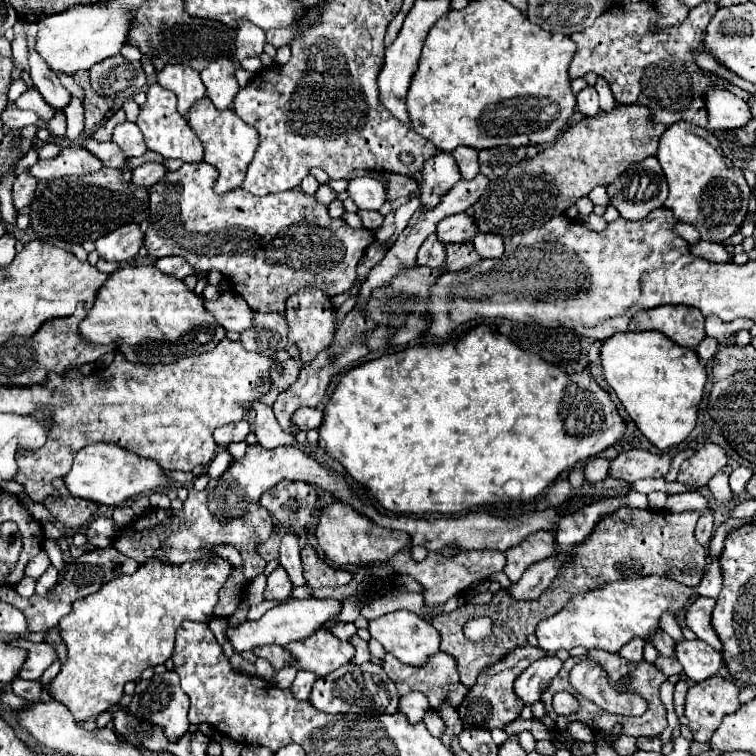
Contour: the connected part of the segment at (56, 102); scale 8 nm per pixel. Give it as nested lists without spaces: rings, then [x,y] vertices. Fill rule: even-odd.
[[[22,23],[22,25],[24,25],[26,37],[28,37],[28,47],[30,47],[30,77],[34,81],[34,87],[40,91],[40,95],[44,97],[44,101],[48,105],[62,111],[70,103],[70,93],[62,87],[58,77],[42,63],[42,59],[38,59],[38,55],[34,55],[34,39],[36,39],[38,29],[30,23]]]

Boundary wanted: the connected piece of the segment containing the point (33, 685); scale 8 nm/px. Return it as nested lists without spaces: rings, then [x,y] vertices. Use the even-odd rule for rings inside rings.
[[[16,677],[12,683],[10,683],[10,687],[12,687],[12,691],[18,695],[18,697],[22,697],[22,699],[26,699],[26,701],[40,701],[40,695],[42,695],[42,685],[40,685],[40,681],[24,681],[24,679],[20,679],[20,677]]]

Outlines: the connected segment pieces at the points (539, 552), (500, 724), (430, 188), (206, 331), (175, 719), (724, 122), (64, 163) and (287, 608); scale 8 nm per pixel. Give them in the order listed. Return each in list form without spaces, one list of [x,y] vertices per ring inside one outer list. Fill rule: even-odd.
[[[538,531],[526,537],[520,545],[506,549],[504,573],[512,583],[516,583],[532,563],[554,555],[554,549],[556,549],[554,531]]]
[[[522,645],[522,647],[516,647],[514,651],[510,651],[504,659],[500,659],[494,665],[486,667],[478,675],[476,685],[470,687],[466,699],[458,707],[458,713],[462,715],[464,729],[474,729],[474,727],[482,727],[482,729],[494,729],[494,727],[498,727],[498,729],[504,729],[504,725],[508,725],[510,721],[518,719],[524,703],[522,703],[522,699],[518,699],[518,695],[512,689],[514,681],[516,681],[516,677],[528,665],[532,665],[536,659],[542,659],[542,657],[546,657],[546,653],[540,647]]]
[[[438,153],[424,163],[420,179],[420,209],[430,209],[440,203],[458,181],[462,179],[460,169],[450,153]]]
[[[154,265],[116,269],[98,289],[94,307],[78,325],[78,333],[88,343],[116,343],[116,351],[140,365],[166,365],[194,357],[214,349],[226,337],[226,329],[218,327],[202,307],[202,297],[172,275],[160,273]]]
[[[160,671],[160,673],[154,673],[150,679],[138,681],[136,693],[132,695],[132,703],[130,703],[128,711],[142,719],[148,719],[154,725],[160,725],[166,731],[166,737],[170,741],[174,741],[174,739],[180,739],[180,735],[184,735],[190,727],[188,707],[190,707],[190,701],[188,701],[188,695],[180,689],[178,673],[176,671]]]
[[[708,89],[704,93],[704,107],[708,111],[708,129],[734,129],[750,121],[748,103],[730,91]]]
[[[66,147],[54,159],[48,159],[48,161],[38,159],[28,169],[28,173],[38,181],[52,181],[52,179],[70,177],[70,175],[94,173],[94,171],[100,171],[100,167],[102,167],[100,159],[96,159],[84,147]]]
[[[292,599],[280,607],[270,609],[258,621],[244,621],[240,627],[228,629],[228,639],[232,641],[238,653],[252,650],[252,647],[258,647],[258,645],[268,645],[268,643],[286,647],[292,641],[302,641],[310,637],[314,631],[322,629],[324,623],[328,623],[330,619],[336,619],[340,611],[342,611],[342,603],[338,599],[298,599],[298,601]]]

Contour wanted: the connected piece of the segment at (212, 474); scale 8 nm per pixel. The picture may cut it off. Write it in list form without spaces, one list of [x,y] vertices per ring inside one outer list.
[[[220,451],[220,453],[216,453],[216,457],[212,459],[212,463],[208,465],[208,469],[206,469],[206,475],[210,477],[210,479],[218,479],[224,471],[226,471],[226,467],[232,463],[232,455],[228,453],[228,451]]]

